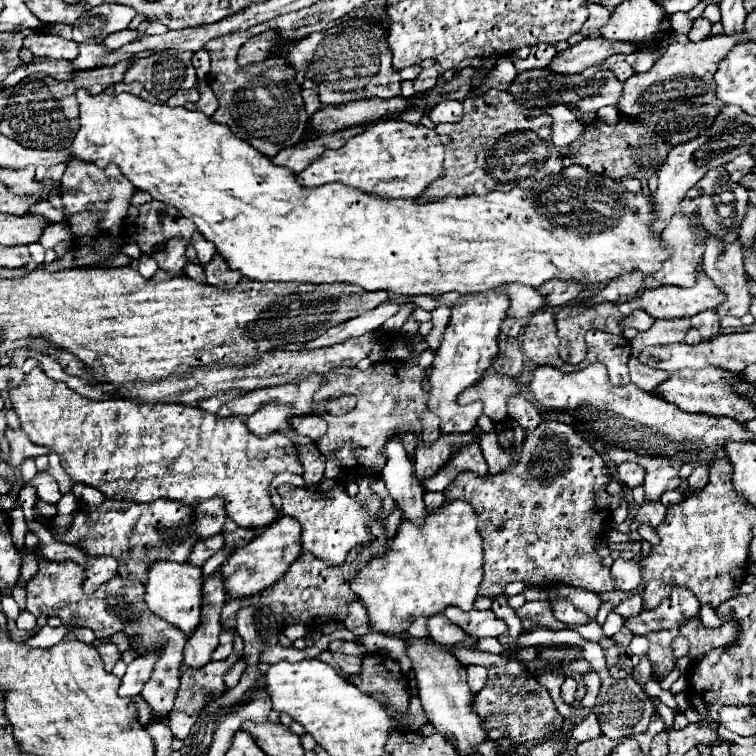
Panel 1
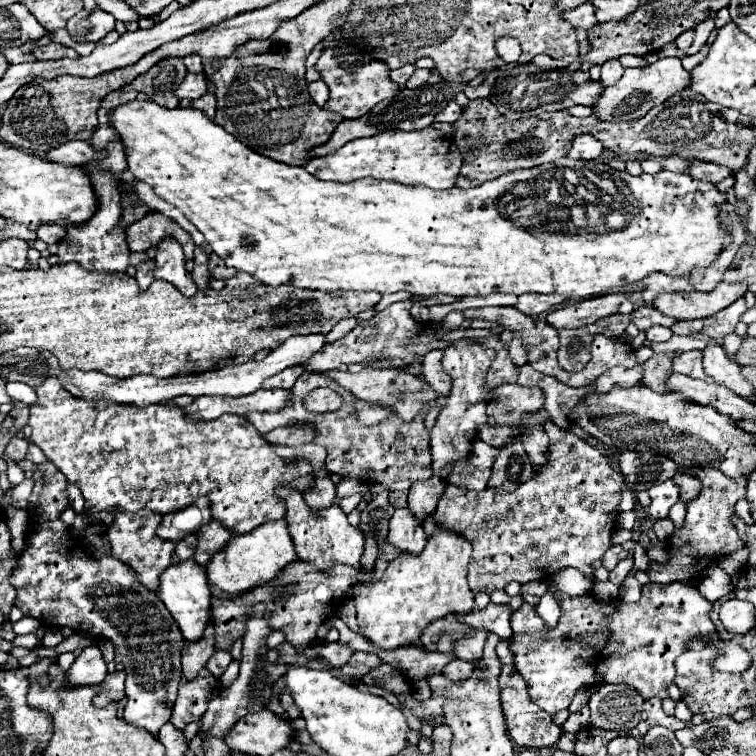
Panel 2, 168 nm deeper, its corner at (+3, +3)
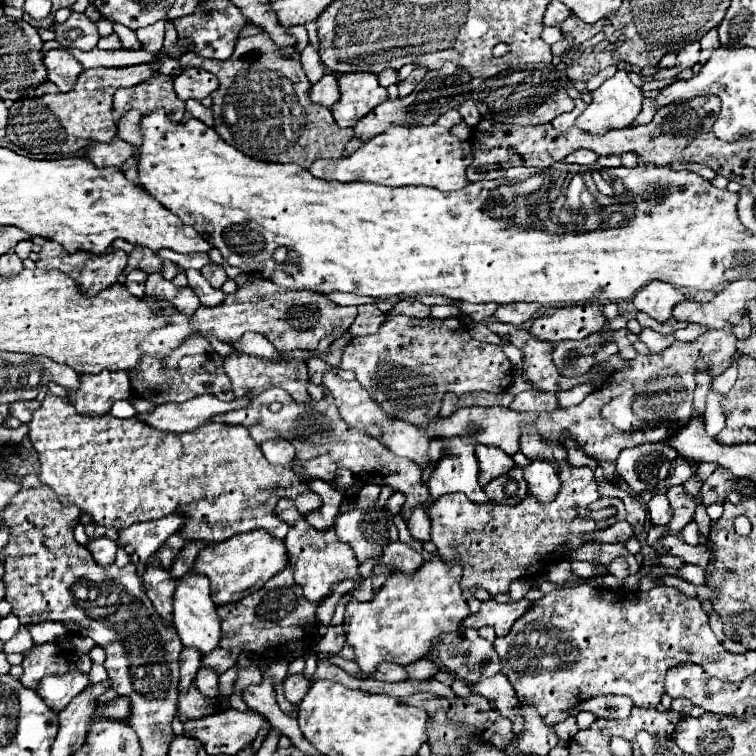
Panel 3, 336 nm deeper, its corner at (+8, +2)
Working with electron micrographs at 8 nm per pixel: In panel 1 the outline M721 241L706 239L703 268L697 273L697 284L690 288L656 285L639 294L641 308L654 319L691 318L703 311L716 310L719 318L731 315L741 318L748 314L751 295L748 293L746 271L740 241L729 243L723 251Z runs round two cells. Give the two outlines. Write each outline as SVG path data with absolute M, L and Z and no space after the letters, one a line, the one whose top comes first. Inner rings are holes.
M706 239L702 269L726 294L726 301L716 308L719 318L726 315L741 318L749 312L751 295L740 241L729 243L724 251L720 246L721 241Z
M702 269L697 273L694 287L656 285L652 289L645 289L638 298L641 308L654 319L682 319L716 310L727 297L724 290L718 288Z

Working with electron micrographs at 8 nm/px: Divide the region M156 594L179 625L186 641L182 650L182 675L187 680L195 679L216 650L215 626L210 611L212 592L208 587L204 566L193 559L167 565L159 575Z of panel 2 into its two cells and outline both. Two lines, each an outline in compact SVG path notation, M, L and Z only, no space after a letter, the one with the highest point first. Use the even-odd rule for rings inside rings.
M193 559L167 565L167 568L163 569L159 575L156 594L179 625L185 641L196 642L199 640L211 620L212 592L208 587L204 566L200 566Z
M212 620L208 622L201 638L196 642L186 641L182 650L182 675L187 680L197 677L215 652L215 626Z

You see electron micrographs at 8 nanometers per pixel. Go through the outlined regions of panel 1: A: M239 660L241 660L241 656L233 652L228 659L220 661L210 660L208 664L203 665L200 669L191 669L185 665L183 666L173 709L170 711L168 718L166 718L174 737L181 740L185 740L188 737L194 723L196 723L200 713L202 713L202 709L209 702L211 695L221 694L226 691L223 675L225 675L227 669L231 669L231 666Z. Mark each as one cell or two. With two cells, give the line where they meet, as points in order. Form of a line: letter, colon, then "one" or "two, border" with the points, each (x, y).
A: one

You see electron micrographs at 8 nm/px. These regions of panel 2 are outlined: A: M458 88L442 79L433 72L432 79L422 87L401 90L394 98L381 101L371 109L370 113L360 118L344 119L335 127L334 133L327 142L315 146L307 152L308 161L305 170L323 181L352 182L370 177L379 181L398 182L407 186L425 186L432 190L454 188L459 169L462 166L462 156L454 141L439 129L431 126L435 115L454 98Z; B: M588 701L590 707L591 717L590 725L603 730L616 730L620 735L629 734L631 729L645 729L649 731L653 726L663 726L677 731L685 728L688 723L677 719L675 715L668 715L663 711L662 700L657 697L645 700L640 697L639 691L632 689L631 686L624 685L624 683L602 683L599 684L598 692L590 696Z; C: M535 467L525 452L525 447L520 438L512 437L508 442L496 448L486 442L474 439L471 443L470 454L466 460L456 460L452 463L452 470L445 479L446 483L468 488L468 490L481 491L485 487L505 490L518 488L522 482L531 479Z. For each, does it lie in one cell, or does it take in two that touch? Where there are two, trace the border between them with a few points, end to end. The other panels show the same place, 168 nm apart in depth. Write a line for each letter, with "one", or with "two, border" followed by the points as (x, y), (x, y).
A: two, border (430, 125), (420, 129), (383, 129), (373, 135), (350, 139), (333, 152), (308, 159)
B: two, border (646, 700), (642, 705), (639, 721), (632, 728)
C: two, border (497, 448), (491, 465), (491, 473), (487, 480), (488, 486)

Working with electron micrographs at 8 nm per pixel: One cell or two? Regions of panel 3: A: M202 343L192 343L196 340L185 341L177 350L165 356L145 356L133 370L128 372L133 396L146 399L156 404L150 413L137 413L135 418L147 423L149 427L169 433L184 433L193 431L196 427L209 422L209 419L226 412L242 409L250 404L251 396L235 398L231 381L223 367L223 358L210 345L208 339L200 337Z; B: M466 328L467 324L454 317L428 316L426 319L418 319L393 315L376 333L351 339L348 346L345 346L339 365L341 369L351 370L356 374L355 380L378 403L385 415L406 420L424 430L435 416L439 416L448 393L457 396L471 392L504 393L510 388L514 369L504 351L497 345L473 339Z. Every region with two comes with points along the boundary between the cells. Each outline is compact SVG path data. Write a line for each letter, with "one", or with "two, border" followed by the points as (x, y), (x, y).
A: two, border (234, 398), (226, 401), (214, 394), (203, 393), (181, 402), (171, 401), (156, 405)
B: one

